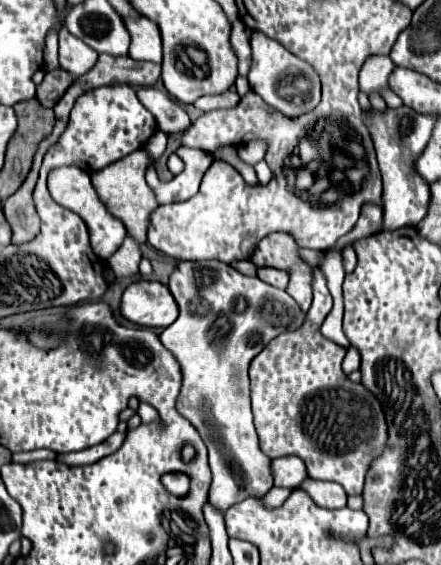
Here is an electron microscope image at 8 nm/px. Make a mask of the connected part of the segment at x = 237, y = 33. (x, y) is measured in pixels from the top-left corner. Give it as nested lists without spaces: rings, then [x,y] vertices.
[[[236,20],[232,24],[232,34],[230,34],[230,44],[238,56],[238,74],[240,76],[248,76],[250,70],[250,62],[252,62],[252,54],[250,54],[250,34],[252,30],[242,24],[240,20]]]

